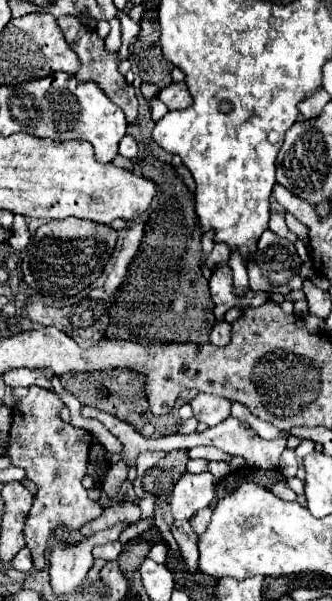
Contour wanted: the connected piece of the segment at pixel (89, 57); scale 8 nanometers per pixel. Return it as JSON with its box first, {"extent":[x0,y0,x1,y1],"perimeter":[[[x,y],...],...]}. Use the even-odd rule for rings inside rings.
{"extent":[57,17,137,123],"perimeter":[[[63,17],[63,19],[57,19],[57,23],[59,23],[59,27],[61,27],[61,31],[63,31],[69,47],[81,59],[81,69],[75,73],[75,79],[77,81],[93,81],[93,83],[99,83],[99,87],[103,89],[103,93],[125,113],[127,123],[133,123],[135,117],[137,117],[135,89],[117,71],[117,53],[107,53],[103,39],[95,31],[87,31],[87,27],[83,27],[77,17]]]}

